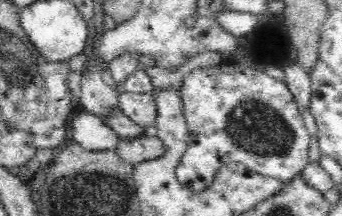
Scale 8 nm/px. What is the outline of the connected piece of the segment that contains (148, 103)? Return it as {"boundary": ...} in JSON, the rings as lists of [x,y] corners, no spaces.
{"boundary":[[[121,91],[119,107],[129,119],[139,123],[141,127],[153,127],[155,125],[157,105],[155,105],[153,95],[135,95],[135,93]]]}

